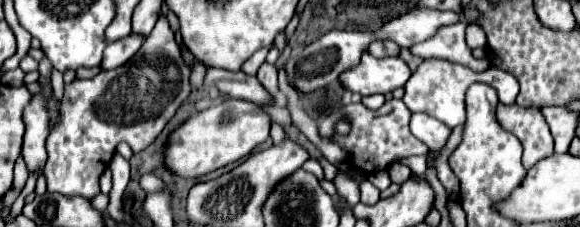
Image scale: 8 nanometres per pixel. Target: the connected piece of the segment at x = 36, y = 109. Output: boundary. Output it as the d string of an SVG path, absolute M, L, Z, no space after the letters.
M47 56L39 62L39 86L41 92L31 98L27 108L23 110L25 136L23 136L23 158L29 174L41 172L45 166L45 140L49 136L49 100L53 98L51 88L51 70L53 64Z

